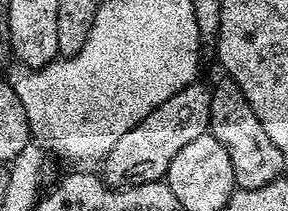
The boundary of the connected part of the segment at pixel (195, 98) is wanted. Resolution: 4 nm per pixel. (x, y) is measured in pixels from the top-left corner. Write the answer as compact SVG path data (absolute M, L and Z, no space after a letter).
M193 83L182 87L166 103L154 107L146 119L142 119L102 159L102 176L104 182L113 187L127 187L130 185L145 185L151 181L159 181L167 178L170 162L174 155L191 143L194 139L205 136L209 132L210 123L210 99L212 90L206 84Z

